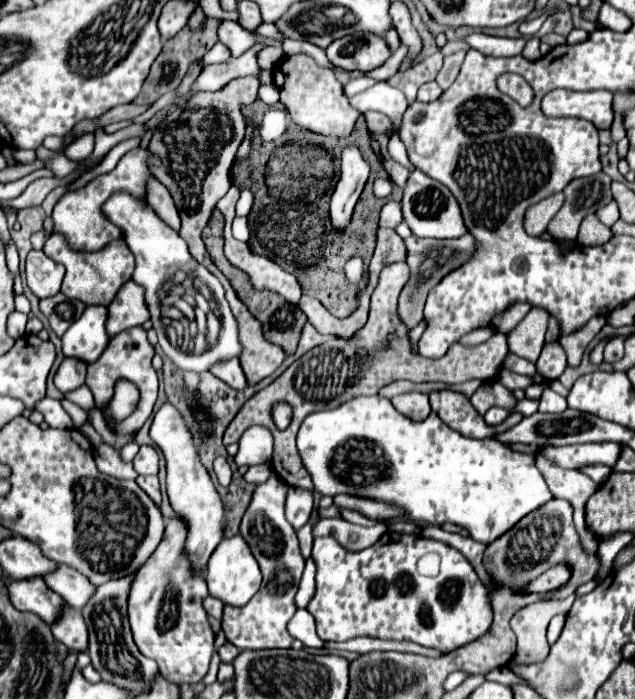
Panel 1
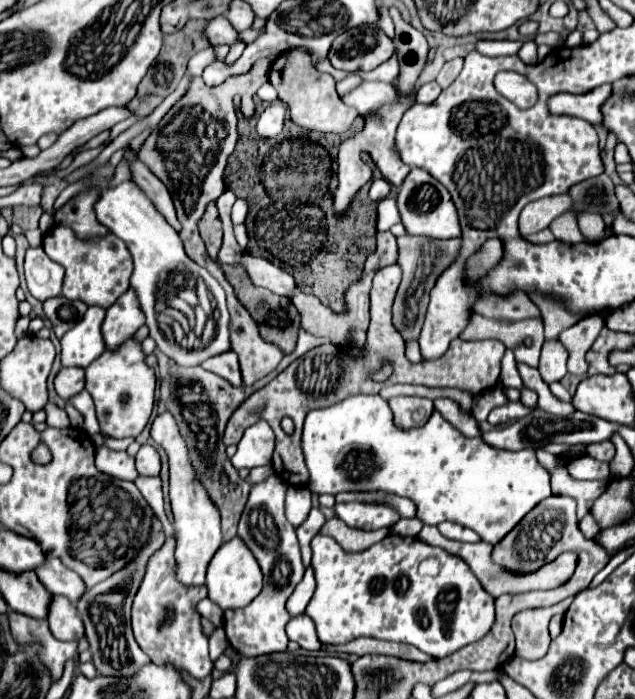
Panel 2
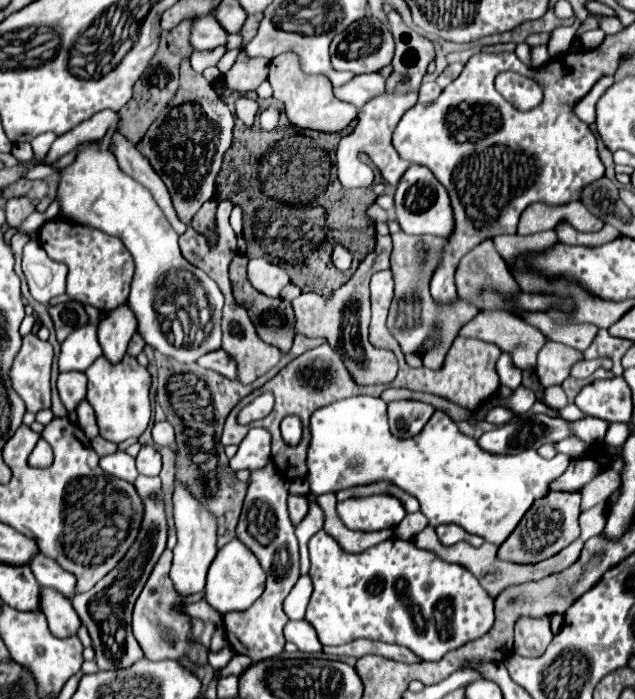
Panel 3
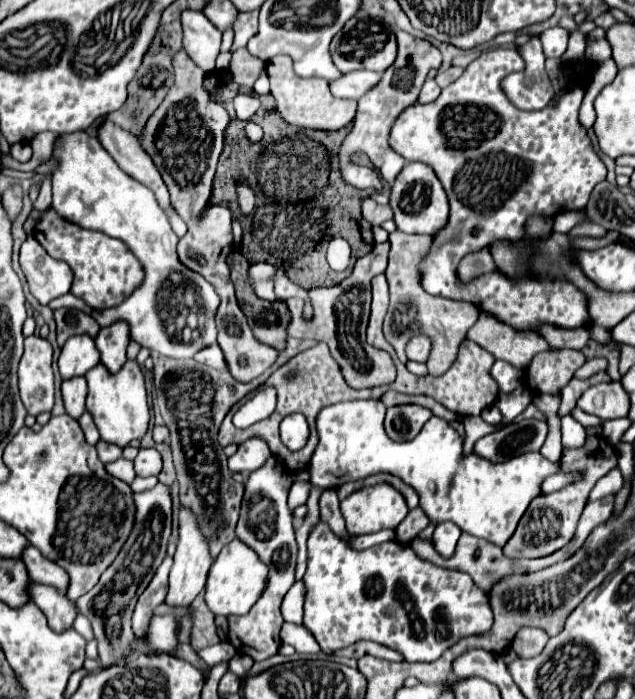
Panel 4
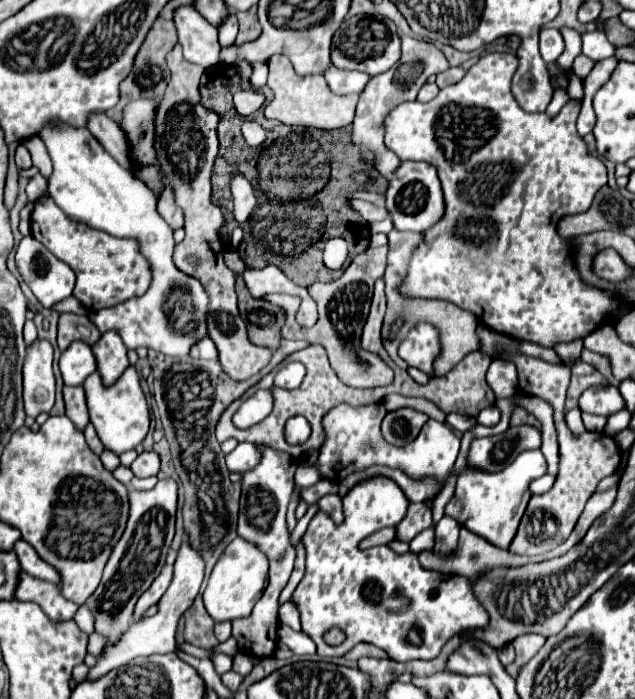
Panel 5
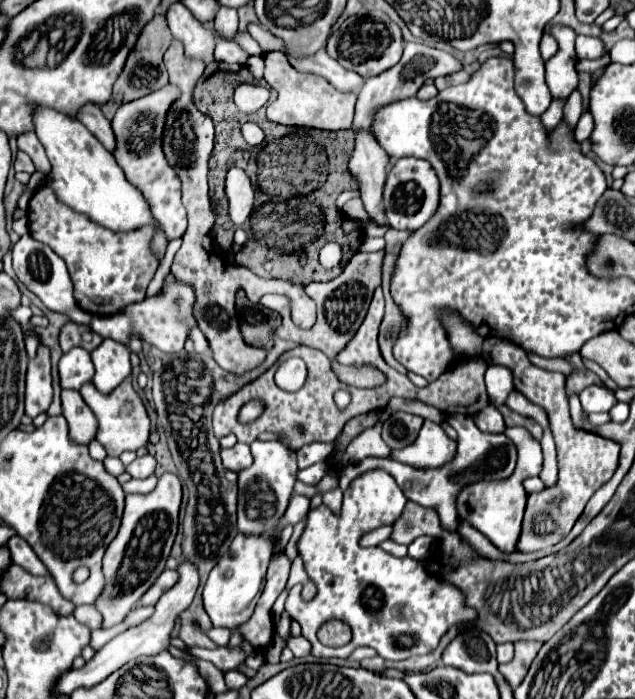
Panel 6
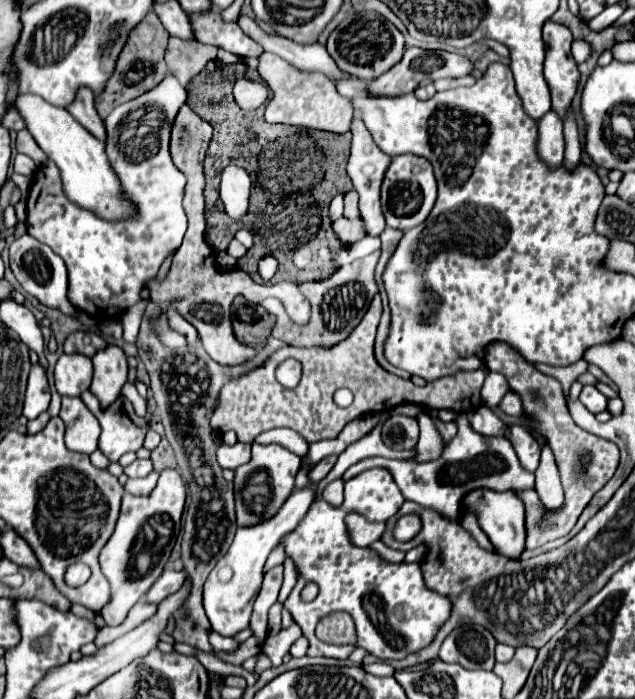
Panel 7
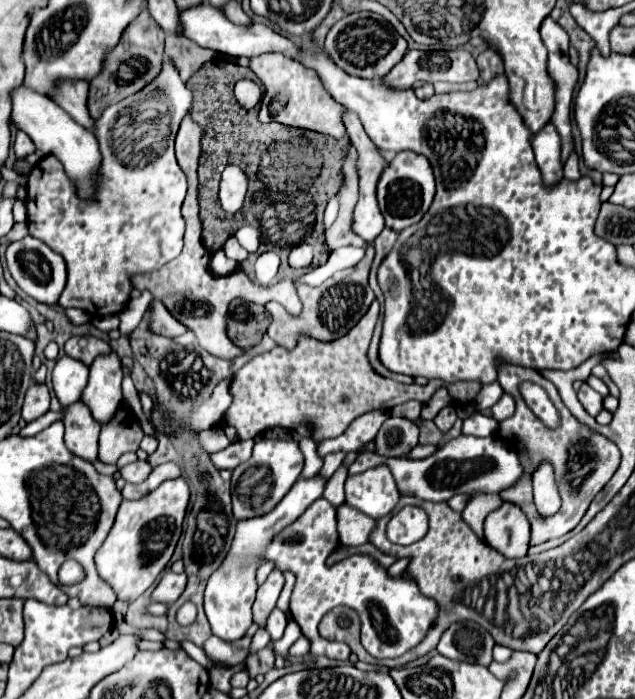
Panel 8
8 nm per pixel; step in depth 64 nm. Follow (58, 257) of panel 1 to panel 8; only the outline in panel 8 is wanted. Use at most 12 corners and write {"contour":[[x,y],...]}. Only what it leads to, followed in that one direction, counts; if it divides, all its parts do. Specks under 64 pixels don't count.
{"contour":[[164,60],[104,110],[96,202],[26,174],[30,236],[66,260],[62,308],[120,314],[180,254],[174,138],[190,90]]}

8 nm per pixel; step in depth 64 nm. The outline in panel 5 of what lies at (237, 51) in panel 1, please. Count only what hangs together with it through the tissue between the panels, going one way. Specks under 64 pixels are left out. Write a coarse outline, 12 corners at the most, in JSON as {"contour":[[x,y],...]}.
{"contour":[[192,6],[174,12],[184,58],[204,70],[222,50],[218,28]]}

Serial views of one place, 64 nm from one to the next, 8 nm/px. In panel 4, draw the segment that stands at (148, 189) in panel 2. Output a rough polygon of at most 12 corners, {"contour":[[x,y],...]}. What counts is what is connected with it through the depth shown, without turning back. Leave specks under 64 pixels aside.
{"contour":[[110,120],[98,140],[128,176],[154,192],[172,230],[186,222],[170,204],[168,188],[138,138]]}

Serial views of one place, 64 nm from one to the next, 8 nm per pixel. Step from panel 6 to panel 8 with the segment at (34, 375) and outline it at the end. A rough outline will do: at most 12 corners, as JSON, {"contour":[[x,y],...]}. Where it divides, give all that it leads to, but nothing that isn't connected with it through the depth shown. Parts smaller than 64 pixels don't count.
{"contour":[[32,382],[22,418],[32,422],[50,406],[46,384]]}

